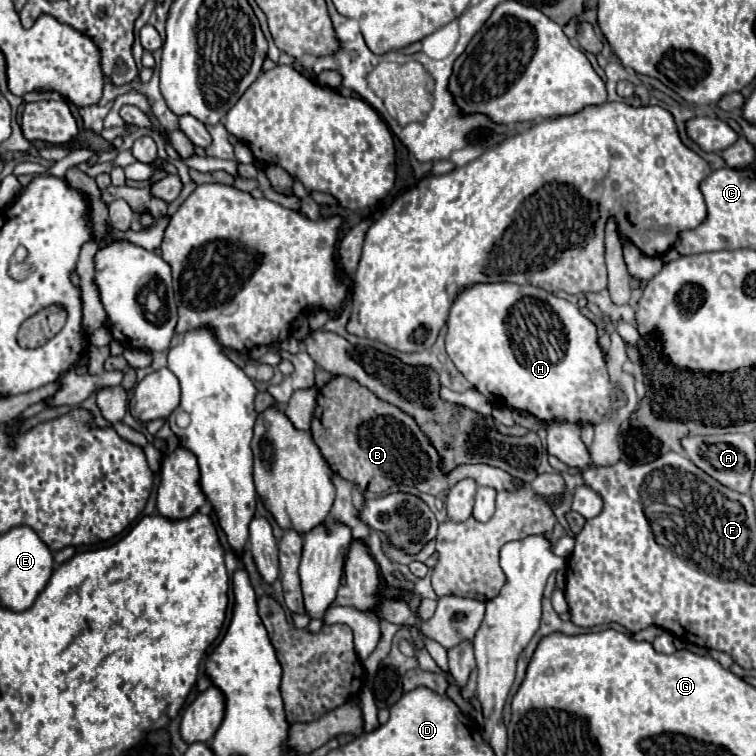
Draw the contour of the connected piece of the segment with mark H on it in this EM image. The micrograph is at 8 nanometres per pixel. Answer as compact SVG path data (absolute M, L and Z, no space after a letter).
M483 283L459 293L449 313L445 347L453 365L495 407L531 413L545 423L569 421L577 425L597 425L625 405L619 385L609 377L605 353L599 347L597 325L587 319L577 305L533 285Z

